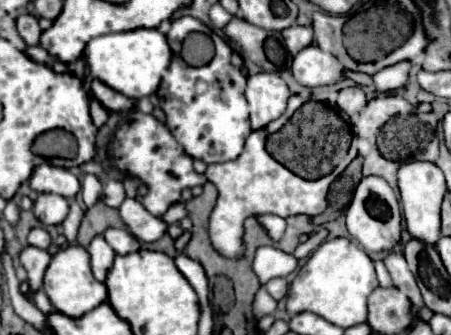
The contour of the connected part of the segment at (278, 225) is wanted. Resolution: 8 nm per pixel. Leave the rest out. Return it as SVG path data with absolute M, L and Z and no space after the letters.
M258 215L258 221L266 227L266 231L268 231L268 235L274 239L274 241L278 241L278 229L284 229L284 219L280 219L278 215Z

